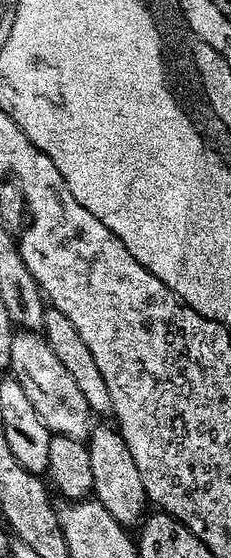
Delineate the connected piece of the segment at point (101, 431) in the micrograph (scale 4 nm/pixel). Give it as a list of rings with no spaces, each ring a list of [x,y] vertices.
[[[97,425],[88,437],[87,446],[91,457],[92,498],[103,505],[103,509],[107,509],[107,513],[111,513],[111,517],[115,517],[121,527],[136,528],[146,518],[145,507],[149,498],[143,489],[143,477],[139,477],[135,457],[131,457],[131,449],[127,449],[127,441],[123,441],[116,426]]]

